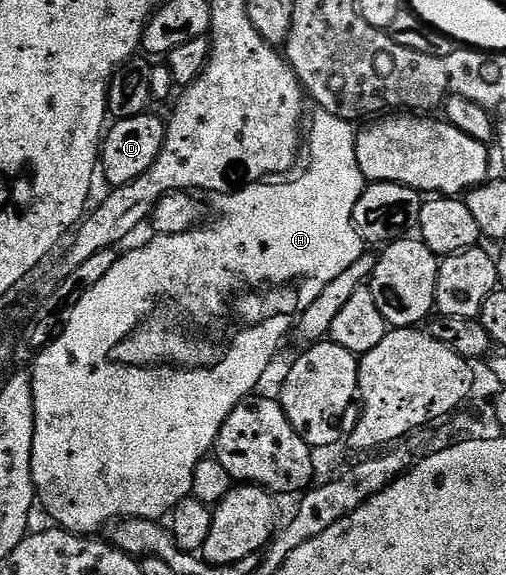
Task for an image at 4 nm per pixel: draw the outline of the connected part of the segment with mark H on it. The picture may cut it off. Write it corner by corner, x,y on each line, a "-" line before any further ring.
325,112
315,113
314,123
308,126
308,150
314,159
299,178
267,180
241,190
223,194
217,199
218,210
223,214
215,226
203,225
183,234
154,234
151,242
123,253
112,264
108,276
99,280
96,288
85,290
80,300
65,319
66,327
49,346
42,347
33,359
32,396
34,397
34,443
32,444
32,476
37,501
55,518
57,525
71,534
93,535
94,530
109,527
124,518
152,518
162,520
182,501
191,497
193,473
197,465
213,451
218,433
228,416
238,405
247,401
262,382
266,369
274,362
286,333
291,333
299,314
302,314
347,268
352,268
364,252
362,238
354,227
354,205
366,191
368,181
356,160
356,130
345,122

